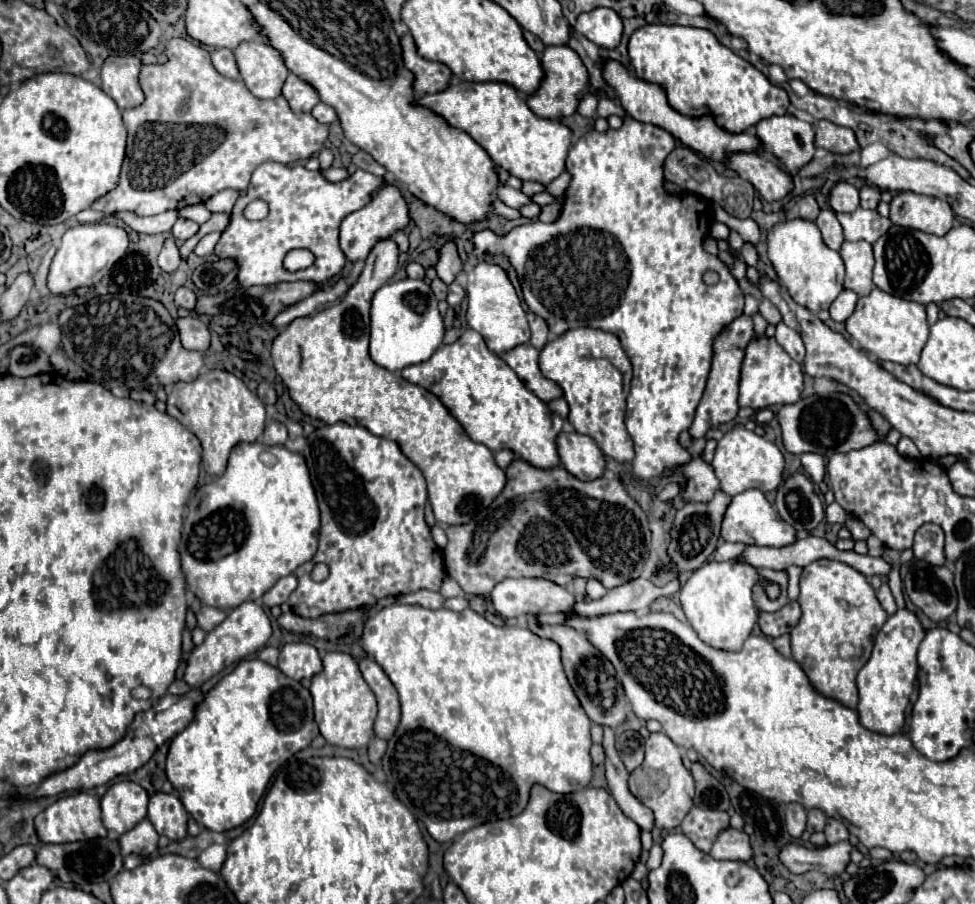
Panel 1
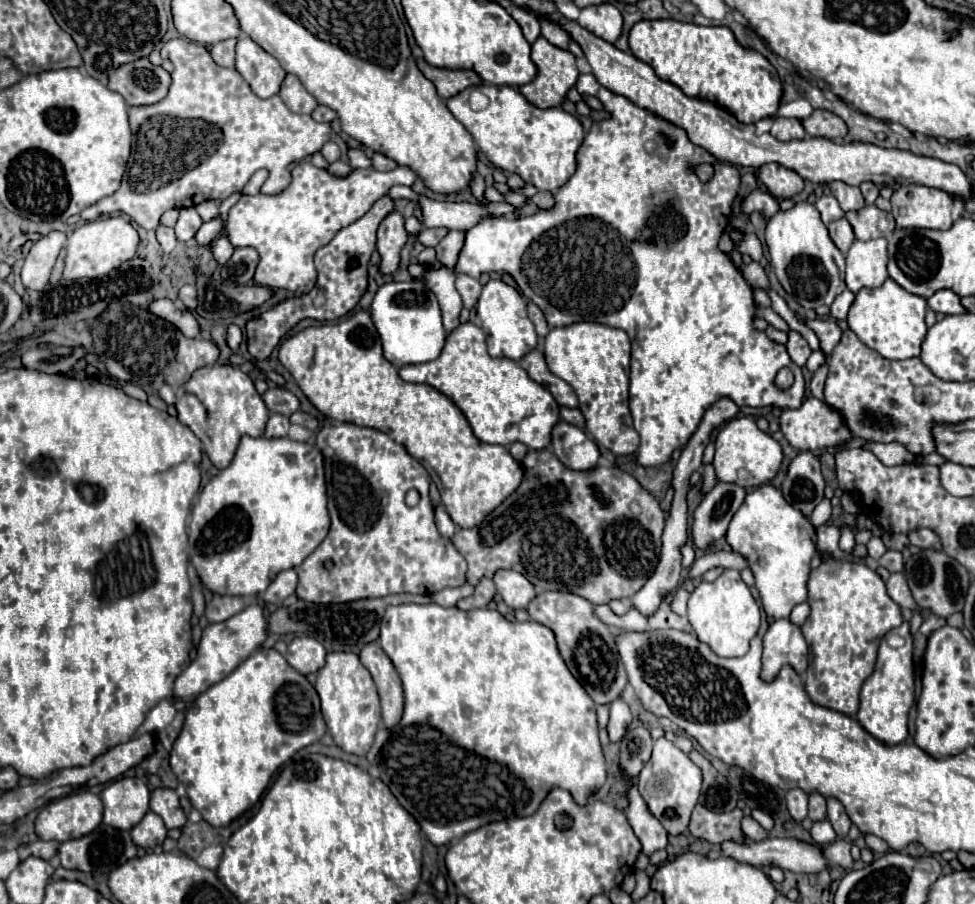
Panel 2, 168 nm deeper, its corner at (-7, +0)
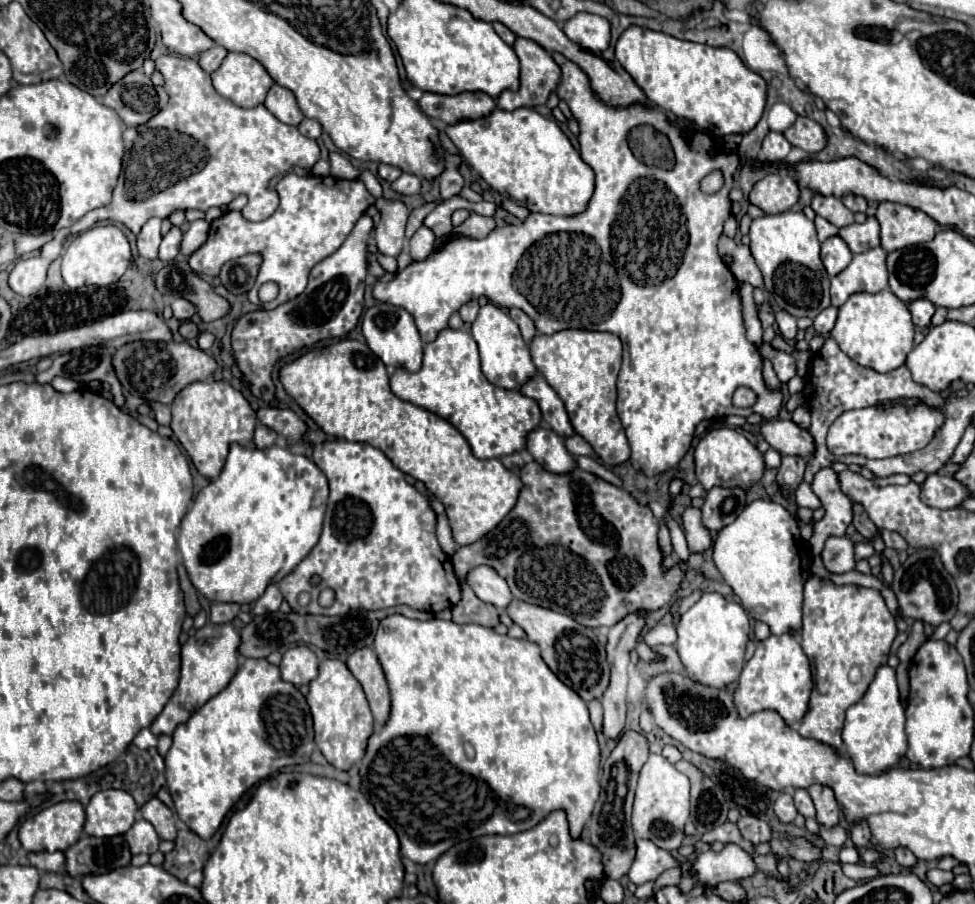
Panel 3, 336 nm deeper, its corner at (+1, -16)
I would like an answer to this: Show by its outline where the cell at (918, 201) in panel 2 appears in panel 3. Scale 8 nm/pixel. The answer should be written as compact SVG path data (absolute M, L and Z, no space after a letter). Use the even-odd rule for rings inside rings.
M882 202L876 220L882 228L882 248L886 252L930 242L938 232L938 224L930 216L894 202Z

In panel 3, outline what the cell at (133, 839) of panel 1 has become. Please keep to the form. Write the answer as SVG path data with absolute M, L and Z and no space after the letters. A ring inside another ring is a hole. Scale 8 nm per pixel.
M142 818L136 820L134 826L130 828L130 832L124 834L124 838L126 838L132 854L154 854L154 852L158 852L160 838L148 820L142 820Z

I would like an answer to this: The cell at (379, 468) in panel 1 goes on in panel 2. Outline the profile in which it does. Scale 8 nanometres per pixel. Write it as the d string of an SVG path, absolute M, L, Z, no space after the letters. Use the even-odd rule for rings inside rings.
M356 424L324 426L316 436L316 446L324 456L332 526L324 542L300 566L296 566L298 598L316 604L340 604L360 598L382 598L398 592L436 594L448 586L462 586L466 582L464 556L436 528L434 506L428 496L428 472L404 450L404 446L396 444L388 434L380 430L362 428ZM412 488L420 492L420 502L410 508L406 506L404 496ZM324 560L332 560L334 568L324 570Z

